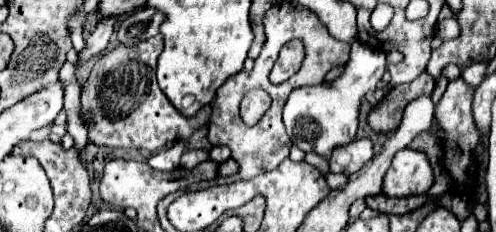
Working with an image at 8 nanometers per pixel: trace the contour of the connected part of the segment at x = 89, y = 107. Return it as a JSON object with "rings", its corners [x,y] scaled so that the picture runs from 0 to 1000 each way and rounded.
{"rings":[[[319,142],[306,168],[294,168],[290,185],[278,185],[270,203],[250,203],[238,194],[222,228],[198,254],[190,280],[177,349],[165,375],[165,478],[173,496],[177,530],[177,591],[194,625],[218,625],[218,634],[278,634],[294,651],[323,651],[335,616],[351,616],[359,599],[379,599],[387,591],[407,539],[419,530],[423,513],[423,453],[403,470],[387,513],[375,513],[347,461],[339,418],[323,392],[319,349],[315,349],[315,254],[327,228],[327,151]]]}

